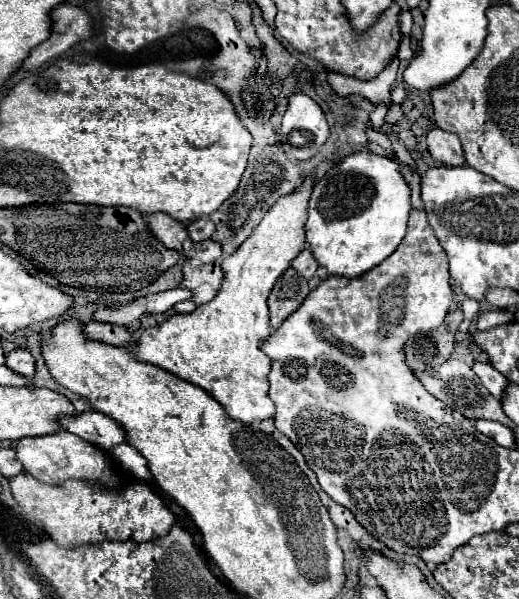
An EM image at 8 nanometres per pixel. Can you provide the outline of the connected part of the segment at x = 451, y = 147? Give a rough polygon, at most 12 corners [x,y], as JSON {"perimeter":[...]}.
{"perimeter":[[434,128],[428,152],[446,166],[466,164],[460,138]]}

